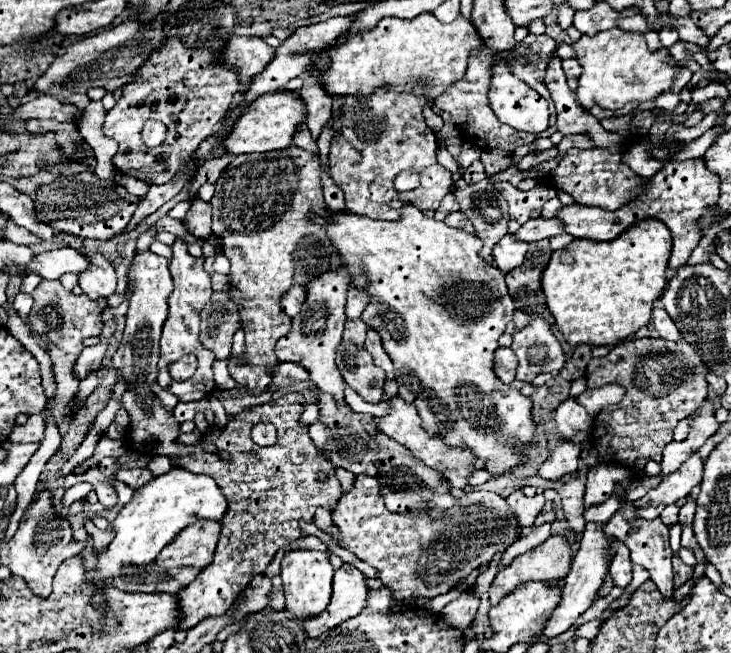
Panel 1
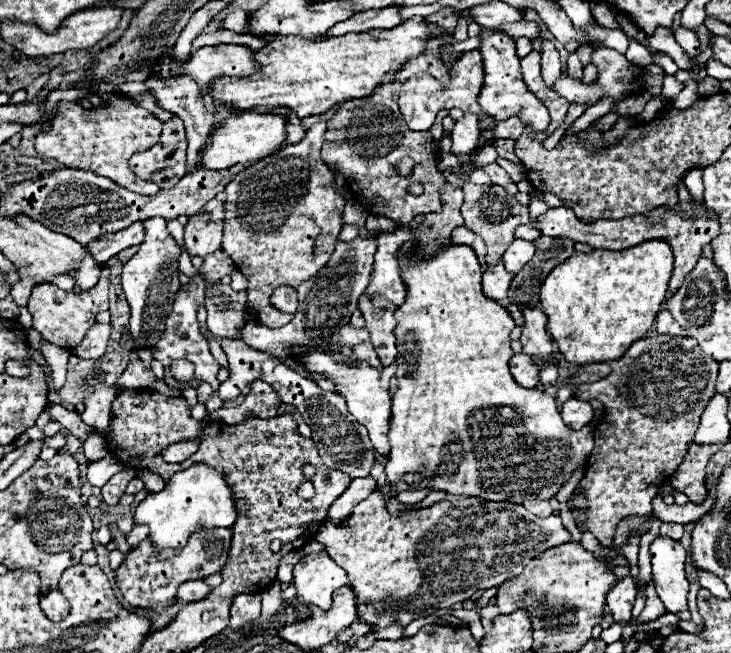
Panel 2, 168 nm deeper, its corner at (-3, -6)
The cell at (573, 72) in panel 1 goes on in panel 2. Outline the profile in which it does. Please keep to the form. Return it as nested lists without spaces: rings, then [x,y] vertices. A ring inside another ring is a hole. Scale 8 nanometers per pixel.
[[[572,52],[572,54],[568,56],[568,62],[566,62],[566,74],[570,74],[570,76],[576,78],[576,80],[582,78],[582,62],[580,62],[580,58],[578,58],[576,52]]]

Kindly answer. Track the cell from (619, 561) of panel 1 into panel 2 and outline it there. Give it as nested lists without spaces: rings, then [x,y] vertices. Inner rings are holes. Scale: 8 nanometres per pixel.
[[[630,576],[618,580],[618,584],[608,594],[608,608],[616,622],[628,624],[632,620],[632,606],[636,600],[636,586]]]

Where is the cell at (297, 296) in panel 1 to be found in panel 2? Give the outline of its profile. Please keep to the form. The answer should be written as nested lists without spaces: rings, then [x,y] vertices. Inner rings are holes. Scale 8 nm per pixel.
[[[280,286],[274,290],[274,294],[270,296],[270,304],[274,308],[278,308],[280,312],[296,312],[298,308],[298,296],[296,296],[296,290],[290,288],[290,286]]]

